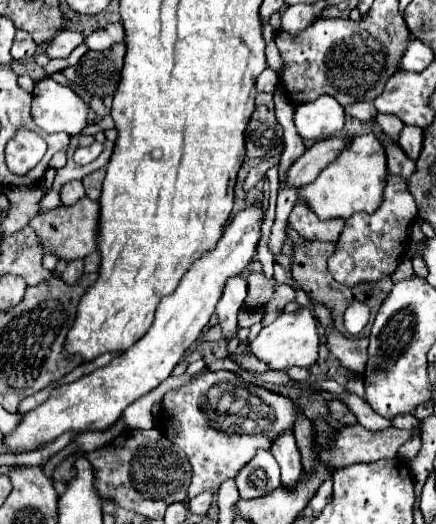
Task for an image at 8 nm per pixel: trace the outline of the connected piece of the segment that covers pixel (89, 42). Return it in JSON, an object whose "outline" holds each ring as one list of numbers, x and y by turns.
{"outline":[[107,23,86,37,84,43,92,51,109,49,113,43,125,43,125,29,121,23]]}

